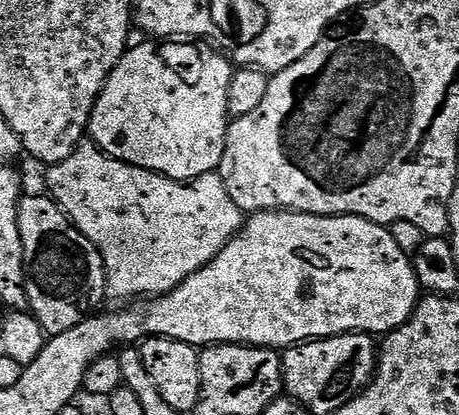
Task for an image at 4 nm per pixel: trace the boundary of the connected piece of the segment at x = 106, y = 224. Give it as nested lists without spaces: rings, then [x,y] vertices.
[[[91,143],[77,145],[76,150],[70,155],[70,159],[57,165],[47,166],[46,172],[48,172],[49,189],[47,192],[52,200],[67,213],[72,224],[78,227],[78,231],[82,231],[82,235],[86,235],[86,239],[90,239],[90,243],[94,243],[94,247],[98,247],[104,260],[104,270],[108,276],[107,296],[109,298],[117,297],[120,300],[117,302],[120,303],[127,302],[129,299],[160,297],[164,293],[174,291],[174,287],[178,287],[183,281],[190,279],[190,275],[194,275],[194,271],[209,265],[222,251],[222,247],[226,247],[226,243],[230,243],[230,239],[236,237],[246,220],[246,214],[240,210],[238,203],[234,203],[234,199],[230,199],[230,191],[226,191],[226,183],[222,183],[219,172],[207,173],[193,181],[175,181],[162,176],[161,173],[151,173],[137,165],[114,159],[110,154],[102,152],[99,147]]]

